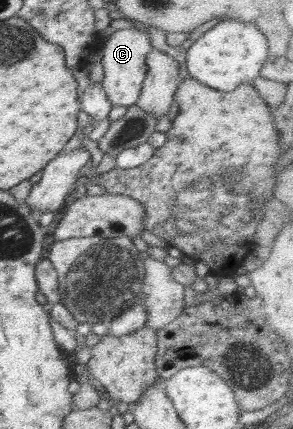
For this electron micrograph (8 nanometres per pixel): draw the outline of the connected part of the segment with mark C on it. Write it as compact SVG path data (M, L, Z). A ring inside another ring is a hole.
M136 28L115 30L115 33L105 38L100 50L102 52L102 68L104 69L104 78L100 84L109 101L114 106L136 105L148 70L146 57L152 50L148 33L138 31Z

